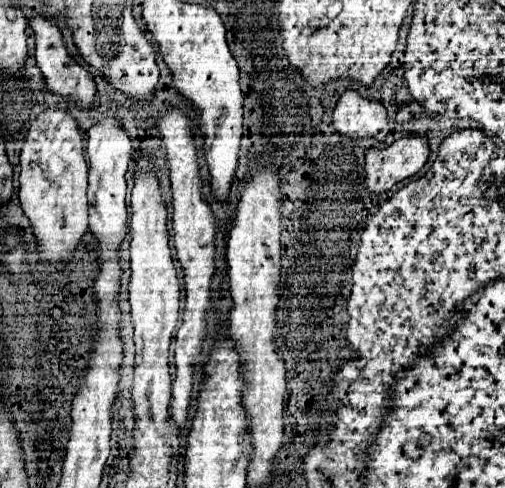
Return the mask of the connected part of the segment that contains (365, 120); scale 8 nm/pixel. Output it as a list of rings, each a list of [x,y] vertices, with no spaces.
[[[346,89],[334,107],[334,129],[346,137],[374,137],[384,141],[388,135],[388,113],[382,101],[362,97]]]

